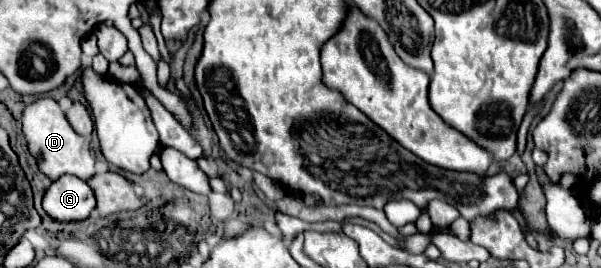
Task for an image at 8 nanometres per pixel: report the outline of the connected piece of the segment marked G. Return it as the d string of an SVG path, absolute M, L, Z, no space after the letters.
M66 174L52 182L42 206L56 220L84 220L96 208L96 198L86 180Z

